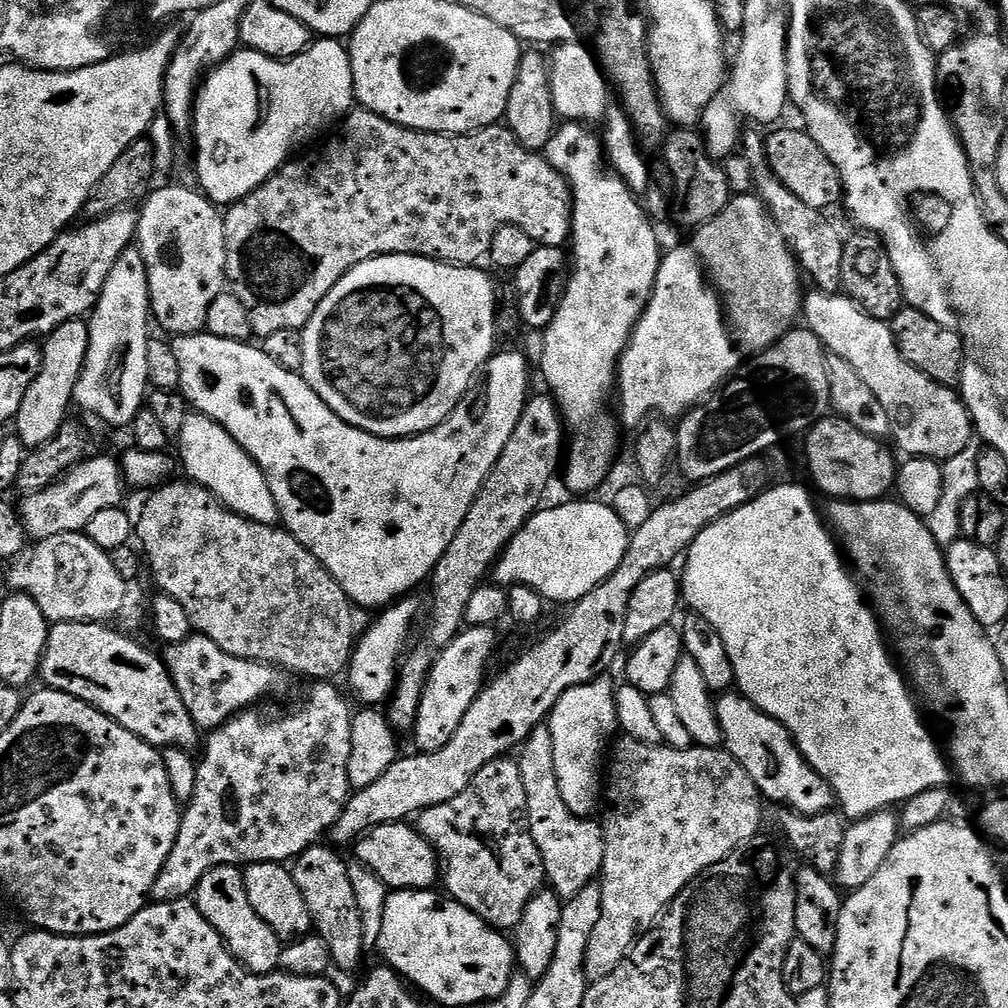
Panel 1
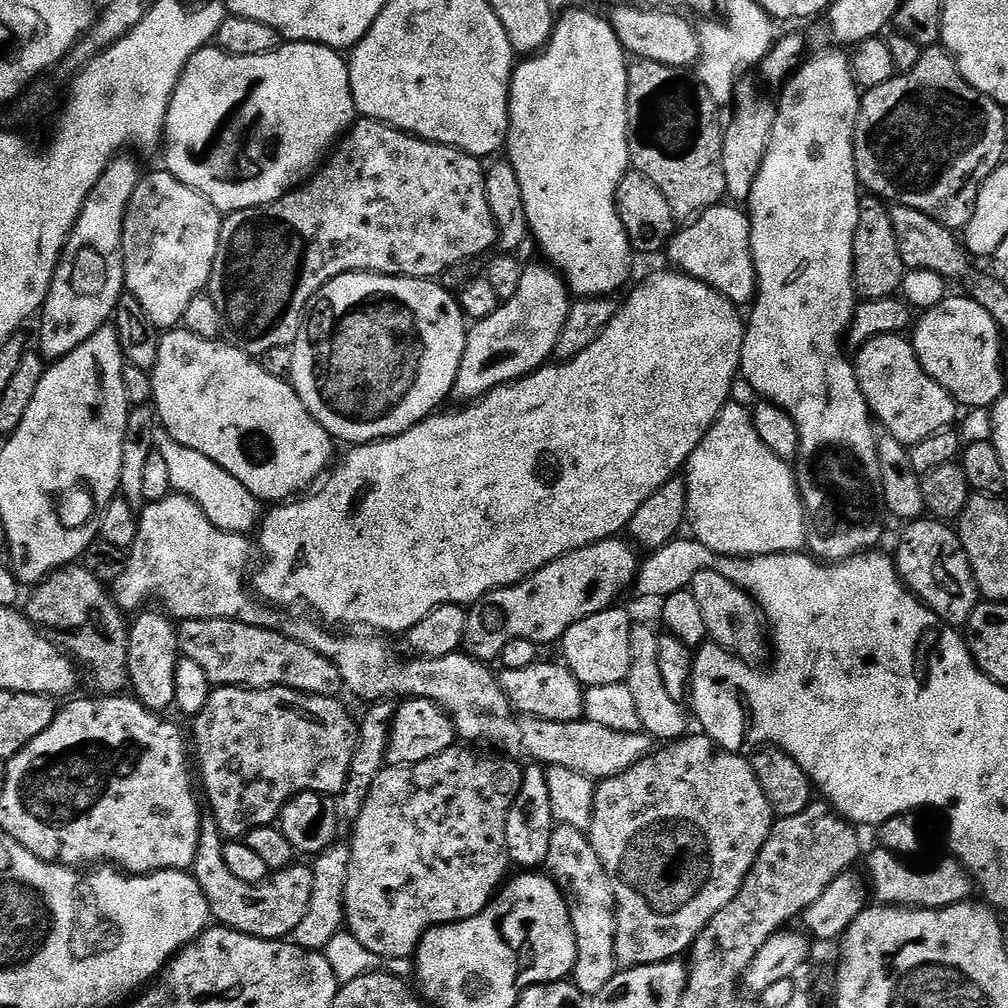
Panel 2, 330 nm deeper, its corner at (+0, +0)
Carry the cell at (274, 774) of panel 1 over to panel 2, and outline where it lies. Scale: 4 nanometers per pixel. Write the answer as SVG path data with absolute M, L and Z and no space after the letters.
M213 687L206 706L196 715L192 728L192 736L196 739L194 756L200 759L200 776L204 779L204 792L208 795L208 804L212 807L211 819L220 828L221 837L243 838L251 828L267 828L275 825L280 819L280 811L290 802L293 796L303 792L320 792L324 796L335 797L343 790L350 774L350 762L354 758L358 720L344 709L343 699L334 696L311 696L289 688L222 688Z

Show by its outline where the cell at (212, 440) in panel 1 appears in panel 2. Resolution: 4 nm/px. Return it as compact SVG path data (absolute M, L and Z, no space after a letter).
M158 430L154 434L156 443L155 451L162 454L162 459L166 462L166 467L170 473L170 482L172 483L173 493L181 496L190 497L197 506L218 526L218 530L227 532L239 532L241 534L252 534L257 531L258 525L262 519L262 504L257 500L234 474L230 474L218 462L210 462L206 454L198 454L198 450L190 450L163 430Z

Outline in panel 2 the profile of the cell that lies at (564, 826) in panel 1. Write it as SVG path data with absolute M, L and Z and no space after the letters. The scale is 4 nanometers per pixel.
M562 824L552 831L546 868L567 899L574 926L576 961L570 979L580 991L581 997L597 996L618 971L614 950L616 899L614 890L606 878L604 864L598 858L598 854L594 854L594 846L588 840L587 831Z

